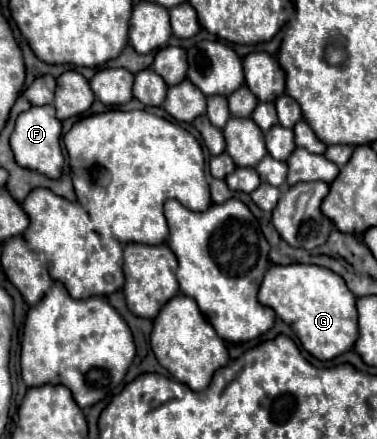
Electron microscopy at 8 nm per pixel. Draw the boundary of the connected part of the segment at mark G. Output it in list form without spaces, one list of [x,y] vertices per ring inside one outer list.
[[[290,264],[290,266],[270,266],[264,274],[258,300],[292,326],[300,338],[304,350],[308,350],[318,360],[332,360],[338,354],[350,350],[358,338],[358,316],[356,316],[356,296],[348,290],[340,274],[316,266],[316,264]]]

